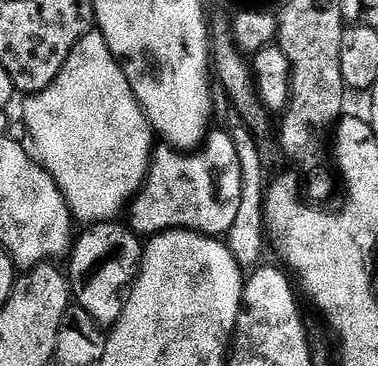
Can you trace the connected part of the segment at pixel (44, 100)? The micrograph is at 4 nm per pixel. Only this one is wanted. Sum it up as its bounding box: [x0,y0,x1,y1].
[23,29,153,225]

